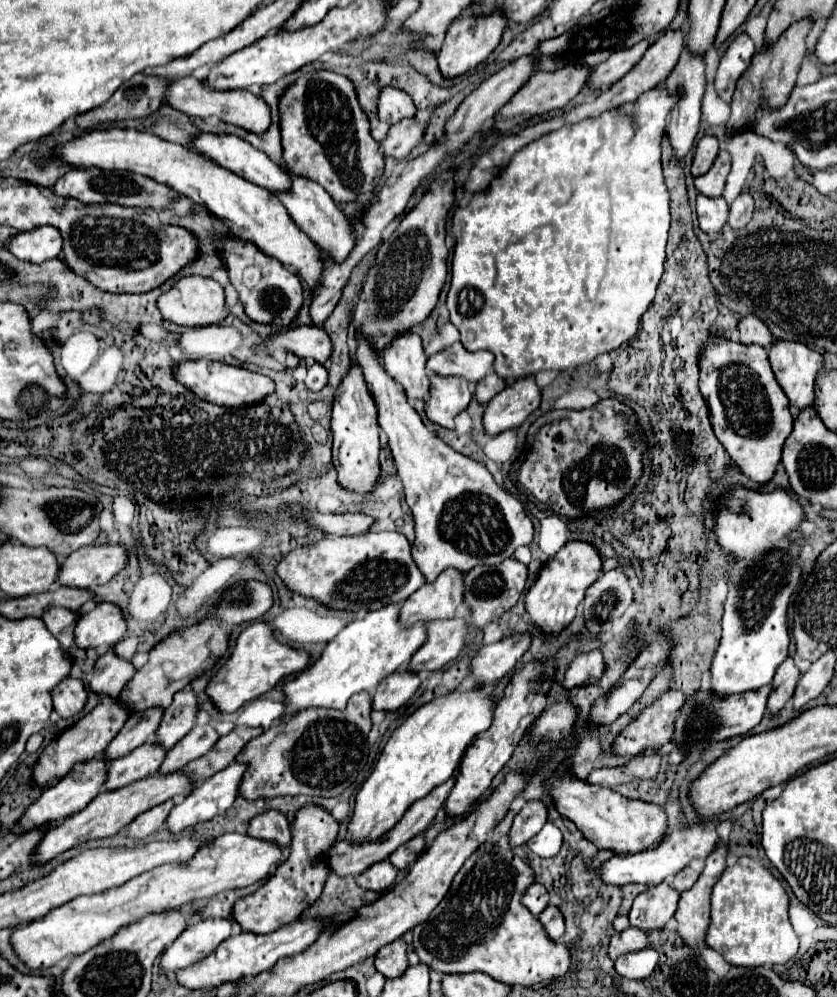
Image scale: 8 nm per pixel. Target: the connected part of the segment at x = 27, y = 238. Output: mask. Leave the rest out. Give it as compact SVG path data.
M54 226L34 228L30 232L20 232L10 242L10 252L20 260L44 262L50 258L58 258L62 252L62 234Z

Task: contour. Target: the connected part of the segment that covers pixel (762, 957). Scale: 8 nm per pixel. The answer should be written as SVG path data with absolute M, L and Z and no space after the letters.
M738 858L738 862L724 870L712 890L712 922L706 934L706 944L720 952L732 966L764 966L764 964L786 964L798 952L798 936L788 920L788 894L780 880L770 870L762 868L752 858Z

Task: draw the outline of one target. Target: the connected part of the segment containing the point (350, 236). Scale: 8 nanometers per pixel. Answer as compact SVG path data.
M290 176L292 178L292 188L290 192L282 192L278 194L278 198L282 200L282 204L286 206L286 210L290 212L290 216L296 220L296 224L324 250L330 254L330 258L334 258L332 254L332 246L336 246L340 252L346 248L348 254L352 252L354 244L356 244L356 236L354 236L354 228L350 218L338 208L338 204L328 196L328 192L324 192L320 188L320 184L300 178L300 176Z

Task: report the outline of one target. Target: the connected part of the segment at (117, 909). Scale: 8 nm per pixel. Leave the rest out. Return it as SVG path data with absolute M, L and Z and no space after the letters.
M224 834L198 848L198 852L188 862L158 866L118 888L110 888L102 894L78 896L76 900L54 908L46 916L14 930L12 946L28 968L50 968L64 956L82 954L112 938L120 928L130 926L148 914L178 910L182 906L208 900L224 890L252 886L270 874L270 866L278 864L282 854L282 848L276 844L246 834Z

